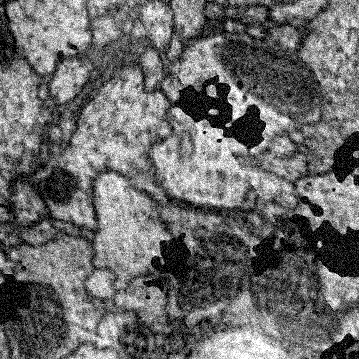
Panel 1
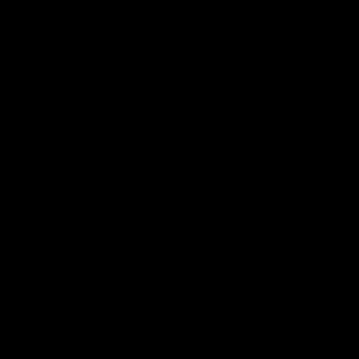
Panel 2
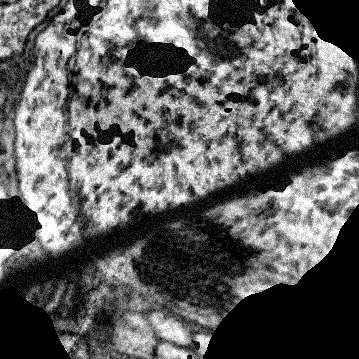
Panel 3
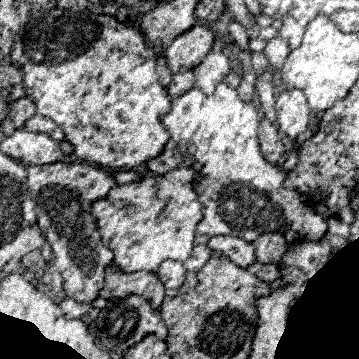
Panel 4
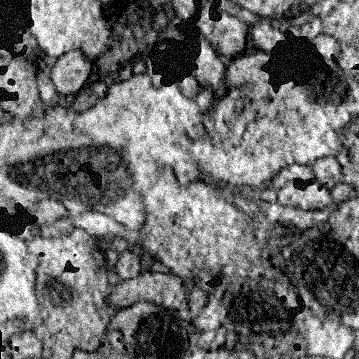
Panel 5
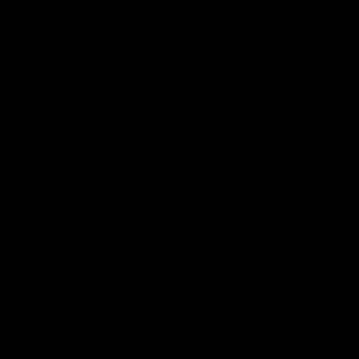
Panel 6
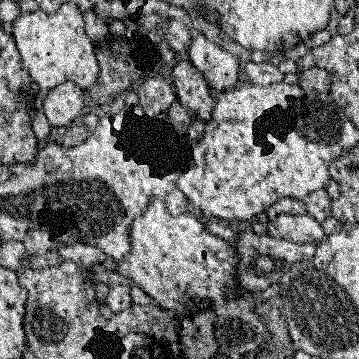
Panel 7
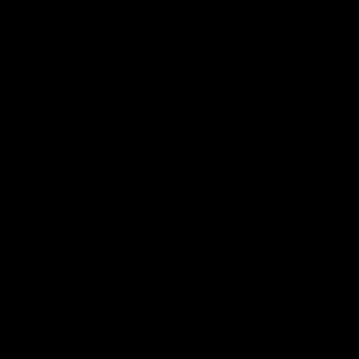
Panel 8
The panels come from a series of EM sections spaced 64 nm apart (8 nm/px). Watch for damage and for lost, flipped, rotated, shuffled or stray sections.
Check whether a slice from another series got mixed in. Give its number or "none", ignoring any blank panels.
3

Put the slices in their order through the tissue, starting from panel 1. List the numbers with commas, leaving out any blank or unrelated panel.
1, 4, 7, 5

